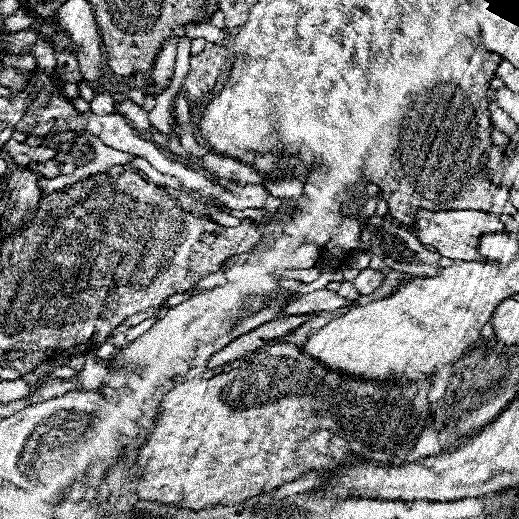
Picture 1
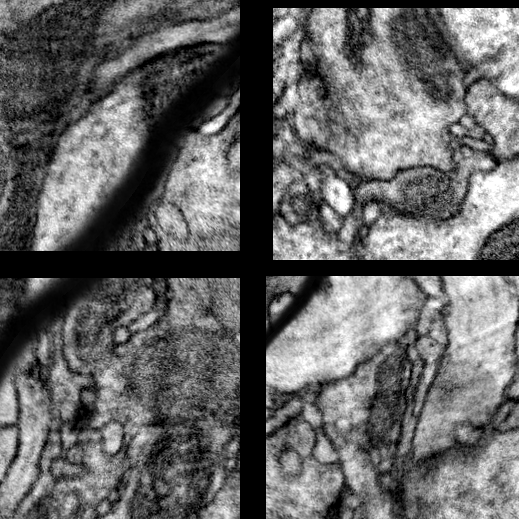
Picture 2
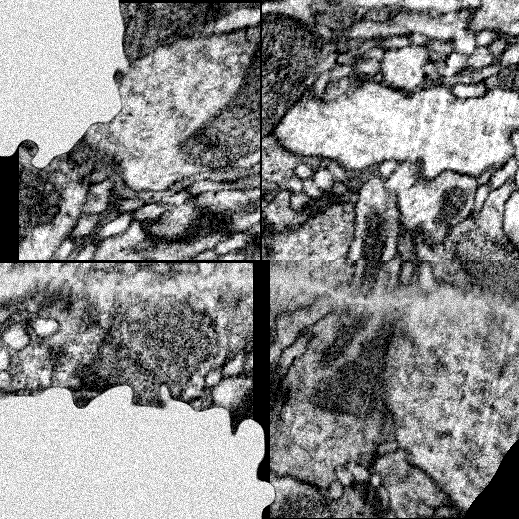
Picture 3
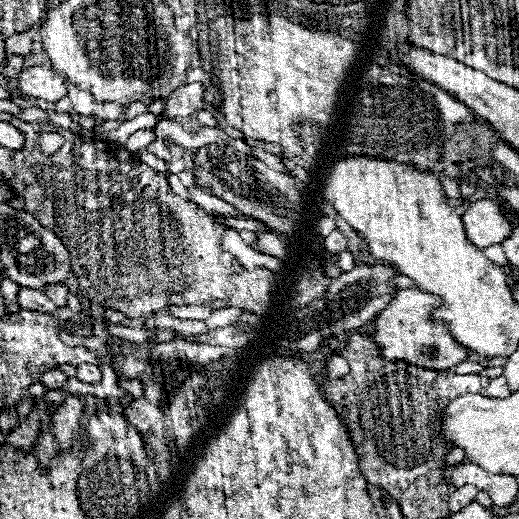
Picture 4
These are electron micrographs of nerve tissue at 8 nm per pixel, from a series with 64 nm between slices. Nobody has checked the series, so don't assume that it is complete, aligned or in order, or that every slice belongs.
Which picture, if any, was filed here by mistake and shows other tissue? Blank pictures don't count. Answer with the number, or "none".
none

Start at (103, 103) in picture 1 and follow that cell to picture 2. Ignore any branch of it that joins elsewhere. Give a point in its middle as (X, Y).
(337, 192)

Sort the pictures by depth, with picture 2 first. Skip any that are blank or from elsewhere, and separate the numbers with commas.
2, 3, 4, 1

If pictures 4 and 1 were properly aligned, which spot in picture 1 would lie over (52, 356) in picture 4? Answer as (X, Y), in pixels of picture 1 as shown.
(70, 112)

